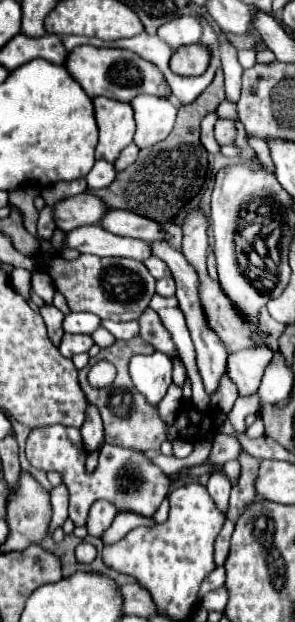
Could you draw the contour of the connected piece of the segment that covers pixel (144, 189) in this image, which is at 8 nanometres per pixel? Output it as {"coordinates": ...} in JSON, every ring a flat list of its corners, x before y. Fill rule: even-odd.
{"coordinates":[[216,73,212,85,190,105,178,109,178,119,172,133,158,145,150,149,142,149,136,163,128,169,120,171,116,179,104,189,86,189,86,193,96,195,108,209,126,209,158,221,160,225,172,223,178,211,190,203,204,185,208,171,208,151,200,143,200,121,216,111,216,107,224,101,224,75]]}

